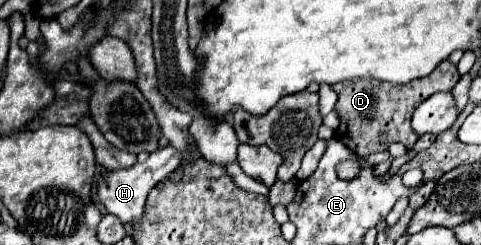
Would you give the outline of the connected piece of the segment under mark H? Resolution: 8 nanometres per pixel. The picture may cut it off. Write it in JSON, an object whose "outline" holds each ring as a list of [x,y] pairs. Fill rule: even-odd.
{"outline":[[[171,145],[157,149],[147,157],[147,161],[137,163],[135,167],[129,167],[129,169],[111,171],[107,177],[101,177],[97,183],[99,199],[109,213],[117,215],[125,225],[133,225],[145,217],[145,201],[149,191],[177,167],[179,167],[179,151],[175,151]]]}

